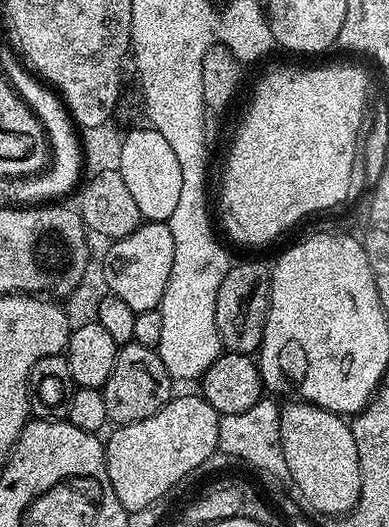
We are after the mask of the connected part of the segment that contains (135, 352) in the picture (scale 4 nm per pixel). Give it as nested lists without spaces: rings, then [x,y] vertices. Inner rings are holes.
[[[138,343],[119,345],[114,358],[114,370],[102,389],[106,402],[106,414],[113,425],[119,426],[130,422],[142,422],[150,414],[158,414],[174,395],[174,381],[166,370],[159,351]]]

